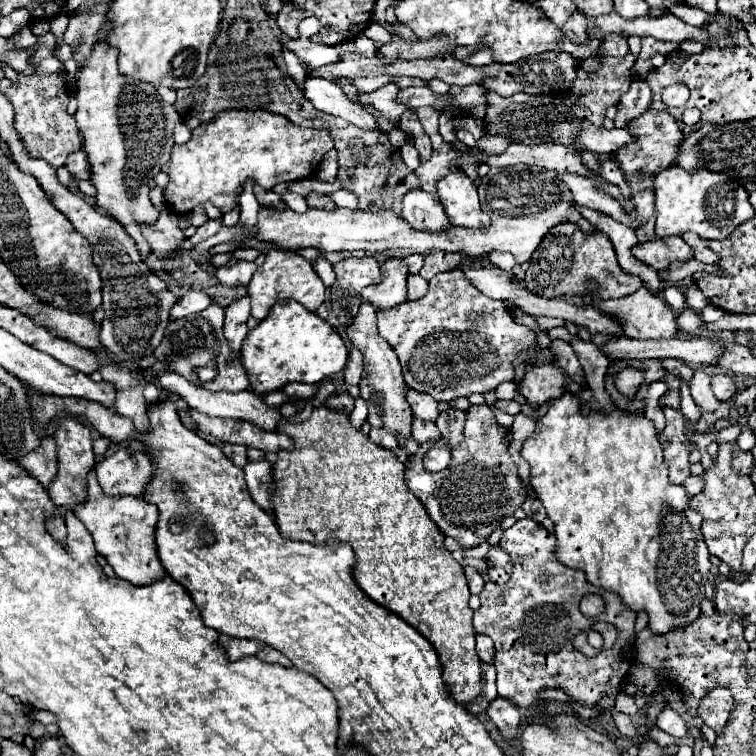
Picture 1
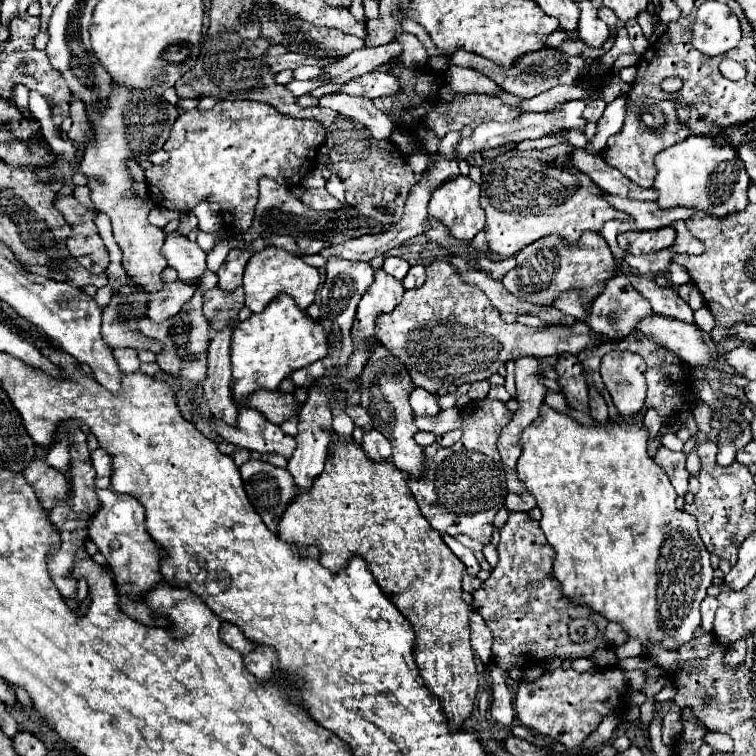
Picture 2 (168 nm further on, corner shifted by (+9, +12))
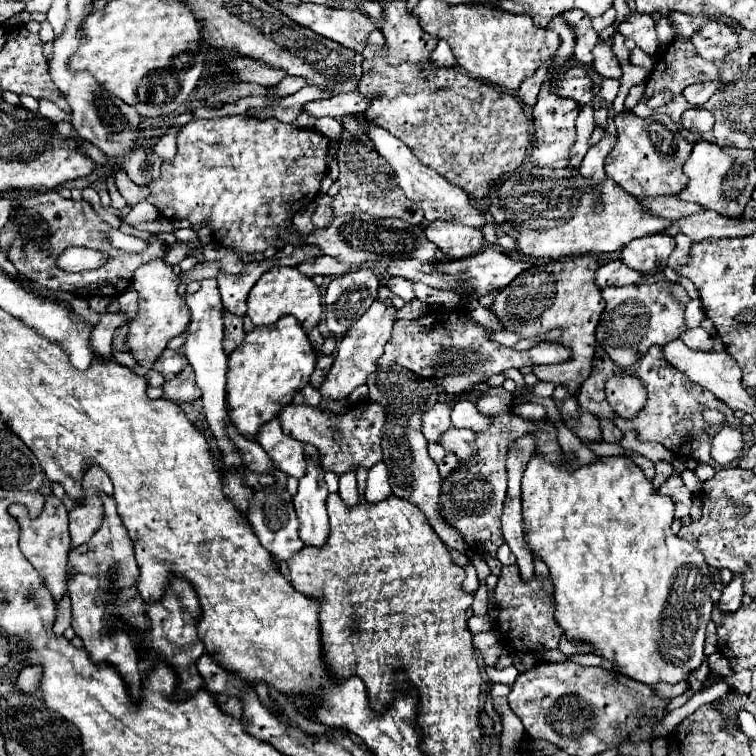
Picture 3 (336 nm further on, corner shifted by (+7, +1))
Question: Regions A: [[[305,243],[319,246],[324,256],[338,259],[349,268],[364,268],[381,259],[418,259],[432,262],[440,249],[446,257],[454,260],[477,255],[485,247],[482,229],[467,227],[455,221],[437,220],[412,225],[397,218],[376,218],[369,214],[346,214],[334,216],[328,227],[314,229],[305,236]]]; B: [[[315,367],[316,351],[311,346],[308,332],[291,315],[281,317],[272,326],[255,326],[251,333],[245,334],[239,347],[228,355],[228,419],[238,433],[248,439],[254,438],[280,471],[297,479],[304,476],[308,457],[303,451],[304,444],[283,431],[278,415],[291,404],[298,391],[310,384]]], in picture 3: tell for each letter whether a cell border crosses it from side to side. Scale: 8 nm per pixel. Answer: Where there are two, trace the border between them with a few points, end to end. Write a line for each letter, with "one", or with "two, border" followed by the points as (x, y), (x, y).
A: two, border (428, 222), (424, 228), (424, 234), (438, 248)
B: two, border (277, 418), (271, 418), (265, 422), (253, 437)

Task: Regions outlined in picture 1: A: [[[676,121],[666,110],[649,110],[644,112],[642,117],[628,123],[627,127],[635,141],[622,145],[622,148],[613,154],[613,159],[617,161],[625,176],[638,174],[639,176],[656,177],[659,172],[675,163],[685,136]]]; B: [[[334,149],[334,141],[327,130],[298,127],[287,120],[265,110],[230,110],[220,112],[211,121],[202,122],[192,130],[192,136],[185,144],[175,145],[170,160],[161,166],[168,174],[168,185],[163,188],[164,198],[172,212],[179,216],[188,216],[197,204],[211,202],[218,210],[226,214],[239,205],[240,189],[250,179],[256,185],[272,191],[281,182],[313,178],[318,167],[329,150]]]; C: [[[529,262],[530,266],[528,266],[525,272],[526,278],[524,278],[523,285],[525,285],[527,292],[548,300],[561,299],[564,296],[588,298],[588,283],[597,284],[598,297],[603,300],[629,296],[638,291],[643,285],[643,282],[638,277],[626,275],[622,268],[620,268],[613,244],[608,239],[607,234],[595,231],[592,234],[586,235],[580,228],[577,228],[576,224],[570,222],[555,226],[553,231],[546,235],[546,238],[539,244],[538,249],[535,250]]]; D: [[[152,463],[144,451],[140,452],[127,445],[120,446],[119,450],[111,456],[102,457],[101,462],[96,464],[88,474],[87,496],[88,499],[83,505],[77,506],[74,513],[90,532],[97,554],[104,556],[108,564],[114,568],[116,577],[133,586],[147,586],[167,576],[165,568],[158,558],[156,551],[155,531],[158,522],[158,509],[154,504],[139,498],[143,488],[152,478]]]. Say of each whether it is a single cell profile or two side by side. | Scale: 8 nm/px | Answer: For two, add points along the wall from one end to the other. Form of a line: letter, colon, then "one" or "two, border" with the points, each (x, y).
A: one
B: one
C: one
D: two, border (95, 469), (94, 474), (97, 483), (108, 495), (133, 494), (138, 497)

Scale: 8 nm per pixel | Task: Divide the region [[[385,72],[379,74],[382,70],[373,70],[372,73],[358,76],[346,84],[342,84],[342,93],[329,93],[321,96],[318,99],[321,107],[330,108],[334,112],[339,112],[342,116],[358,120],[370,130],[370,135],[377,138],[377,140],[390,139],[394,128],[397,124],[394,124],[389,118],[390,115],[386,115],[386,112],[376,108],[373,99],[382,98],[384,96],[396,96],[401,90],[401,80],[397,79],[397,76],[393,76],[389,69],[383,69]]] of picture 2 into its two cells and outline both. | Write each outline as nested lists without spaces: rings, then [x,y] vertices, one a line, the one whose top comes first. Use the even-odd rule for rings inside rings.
[[[377,69],[342,84],[342,93],[366,96],[369,99],[396,96],[401,90],[401,80],[393,76],[389,69],[383,70],[385,70],[383,74],[379,74],[379,71],[382,70]]]
[[[329,93],[318,99],[321,107],[330,108],[342,116],[358,120],[370,130],[370,135],[377,140],[390,139],[394,124],[386,112],[376,108],[373,99],[366,96],[354,96],[345,93]]]

